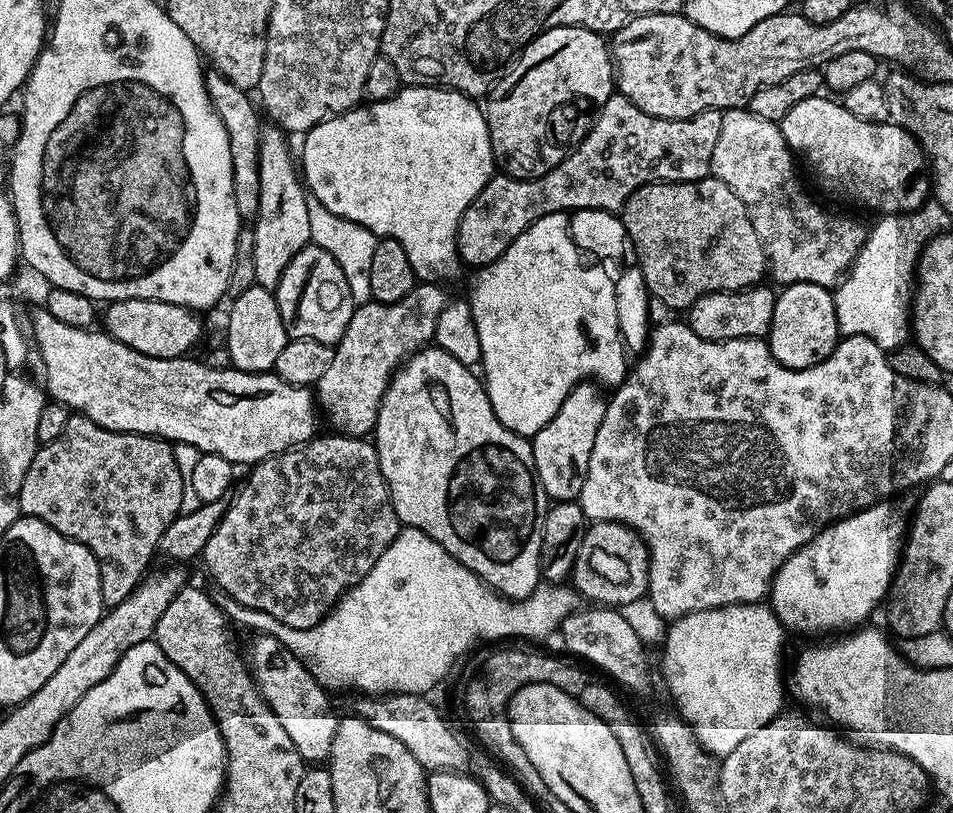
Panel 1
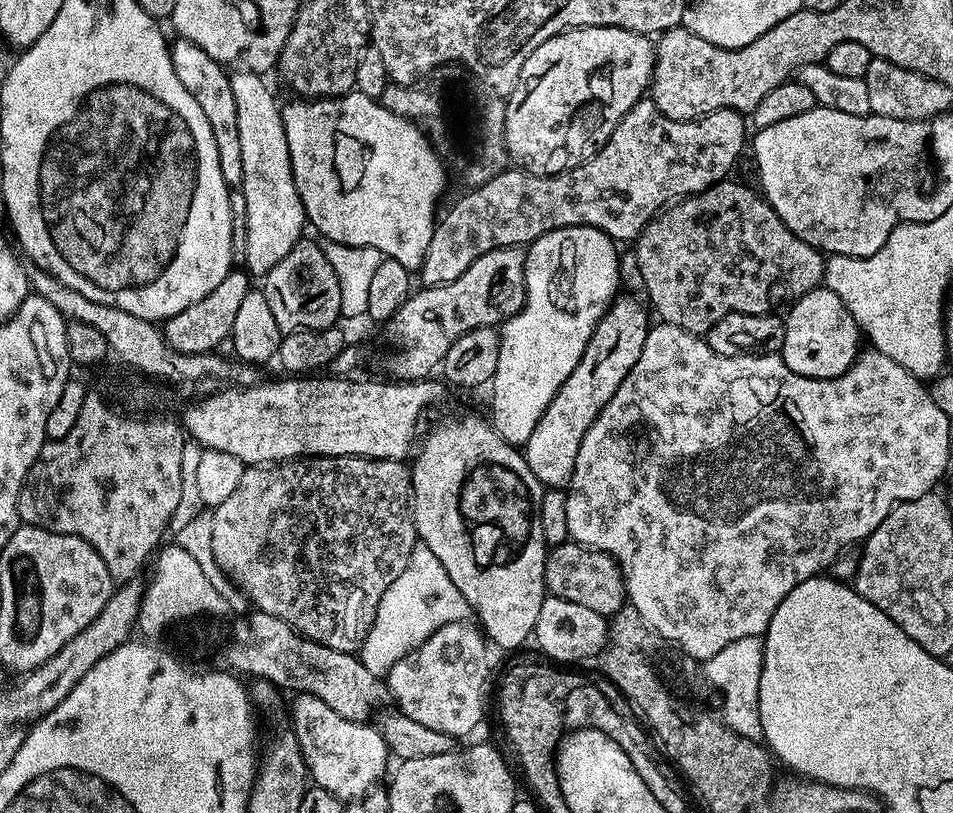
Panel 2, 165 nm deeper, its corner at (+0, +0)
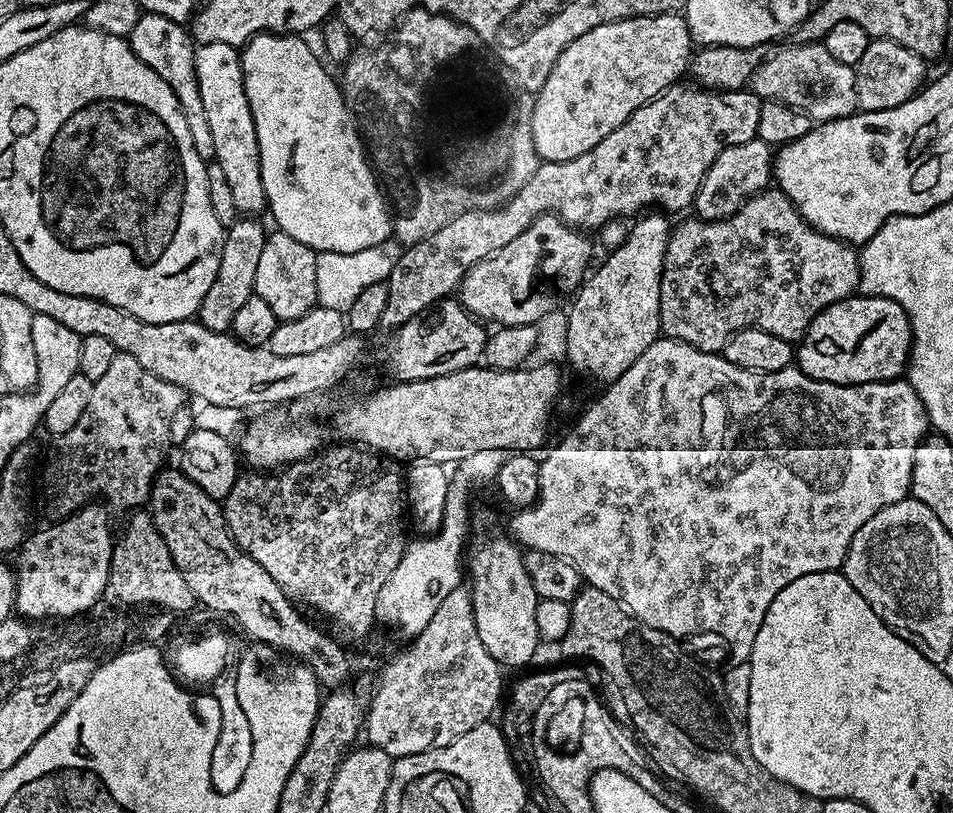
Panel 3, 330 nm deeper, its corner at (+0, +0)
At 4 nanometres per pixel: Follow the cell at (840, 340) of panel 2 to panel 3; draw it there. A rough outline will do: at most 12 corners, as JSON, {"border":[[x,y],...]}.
{"border":[[898,302],[826,306],[794,360],[812,380],[901,379],[910,322]]}

